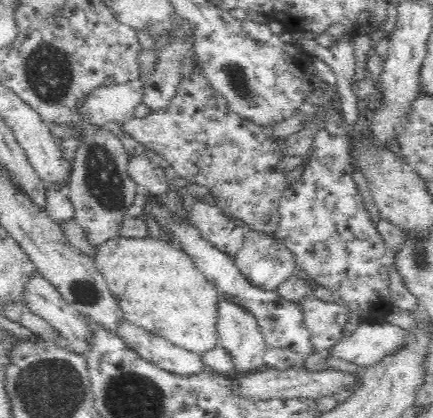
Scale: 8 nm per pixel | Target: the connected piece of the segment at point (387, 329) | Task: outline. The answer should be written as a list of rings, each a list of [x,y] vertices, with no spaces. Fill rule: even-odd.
[[[361,321],[349,336],[328,349],[329,354],[356,364],[360,369],[370,367],[402,345],[405,331],[390,322]]]

